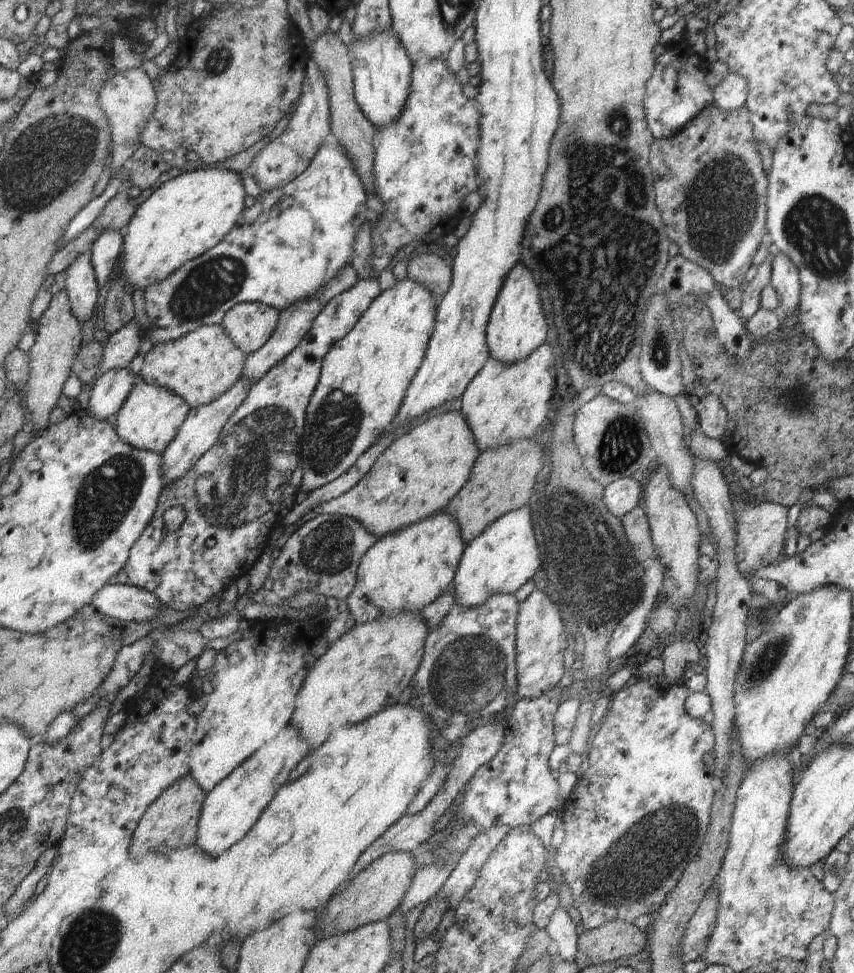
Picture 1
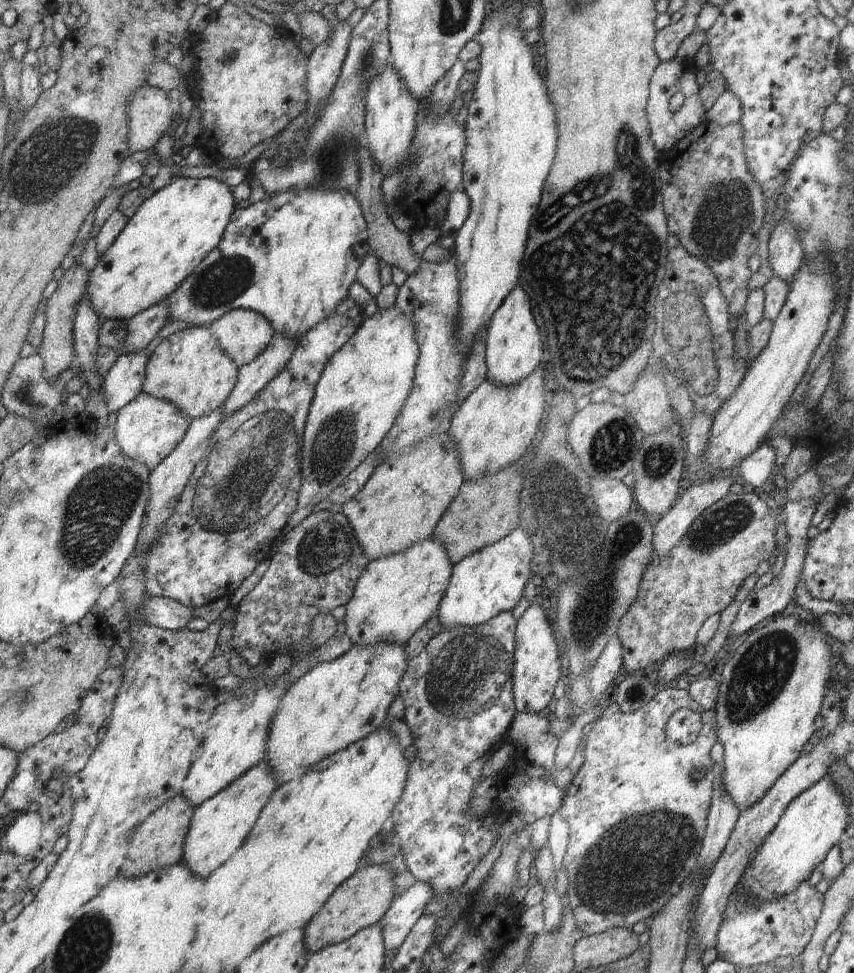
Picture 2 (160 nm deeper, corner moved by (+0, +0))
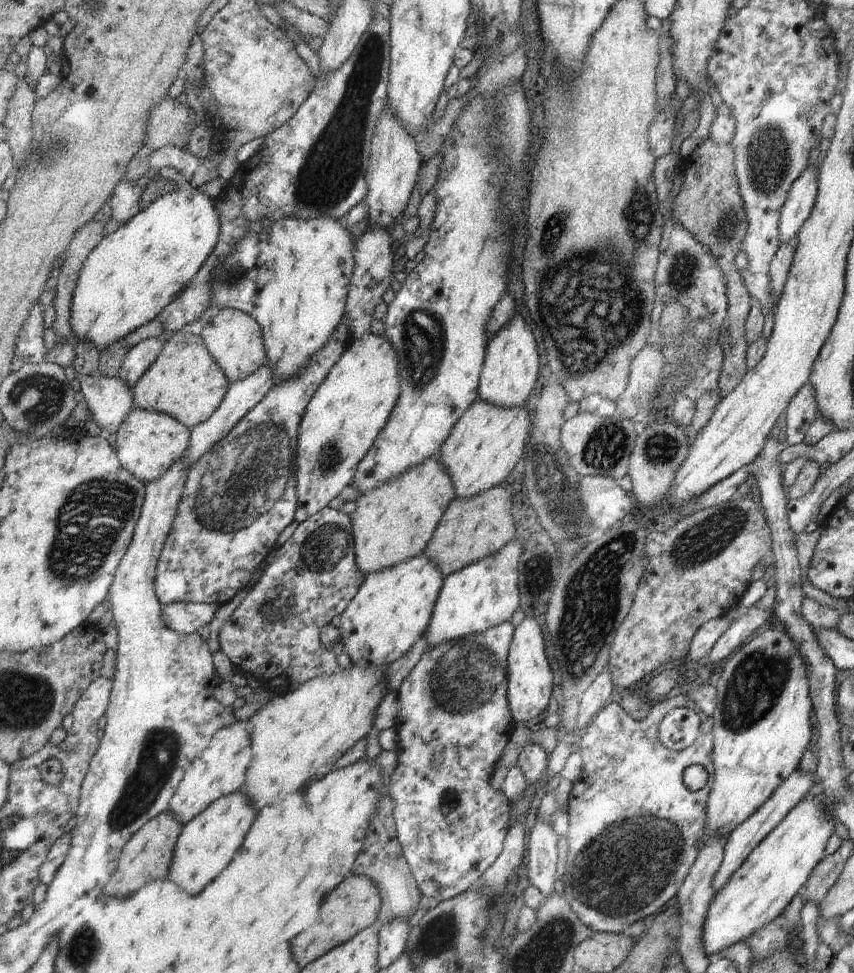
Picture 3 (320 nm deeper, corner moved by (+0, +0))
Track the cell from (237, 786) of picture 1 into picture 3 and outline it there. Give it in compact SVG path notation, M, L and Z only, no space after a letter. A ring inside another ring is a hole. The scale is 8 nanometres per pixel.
M242 790L220 797L206 810L194 817L180 833L175 844L170 874L167 879L184 892L197 895L217 879L233 861L236 851L244 842L250 824L256 818L255 808Z

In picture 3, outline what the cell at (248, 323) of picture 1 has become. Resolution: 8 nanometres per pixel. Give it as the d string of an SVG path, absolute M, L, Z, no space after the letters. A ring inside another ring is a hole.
M225 308L203 326L200 336L206 350L215 358L230 384L244 380L266 364L266 353L261 326L249 314L238 309Z

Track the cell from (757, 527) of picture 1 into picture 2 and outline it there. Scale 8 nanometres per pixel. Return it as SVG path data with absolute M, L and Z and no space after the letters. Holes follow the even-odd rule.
M760 492L729 493L704 510L682 540L666 556L655 556L646 568L638 595L632 607L619 621L616 635L622 642L623 669L626 673L643 672L647 666L668 657L671 653L693 648L702 624L713 615L720 615L735 599L746 578L756 573L760 562L772 561L778 554L776 540L783 514Z

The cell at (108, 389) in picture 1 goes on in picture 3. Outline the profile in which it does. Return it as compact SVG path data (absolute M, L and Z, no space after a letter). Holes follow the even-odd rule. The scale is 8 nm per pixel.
M150 337L137 345L134 345L124 357L117 376L132 389L144 371L155 361L159 352L163 349L162 340L158 337Z

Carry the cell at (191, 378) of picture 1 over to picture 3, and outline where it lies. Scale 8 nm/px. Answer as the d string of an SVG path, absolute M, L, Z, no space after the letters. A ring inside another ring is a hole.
M175 332L155 361L131 389L136 409L159 412L174 417L189 429L207 421L223 401L230 382L215 358L206 350L200 335Z

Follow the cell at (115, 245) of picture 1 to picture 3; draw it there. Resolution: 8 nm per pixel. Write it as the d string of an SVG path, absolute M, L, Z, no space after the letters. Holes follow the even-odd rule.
M120 181L108 200L108 204L112 208L111 218L125 223L138 214L142 193L143 190L137 182Z

